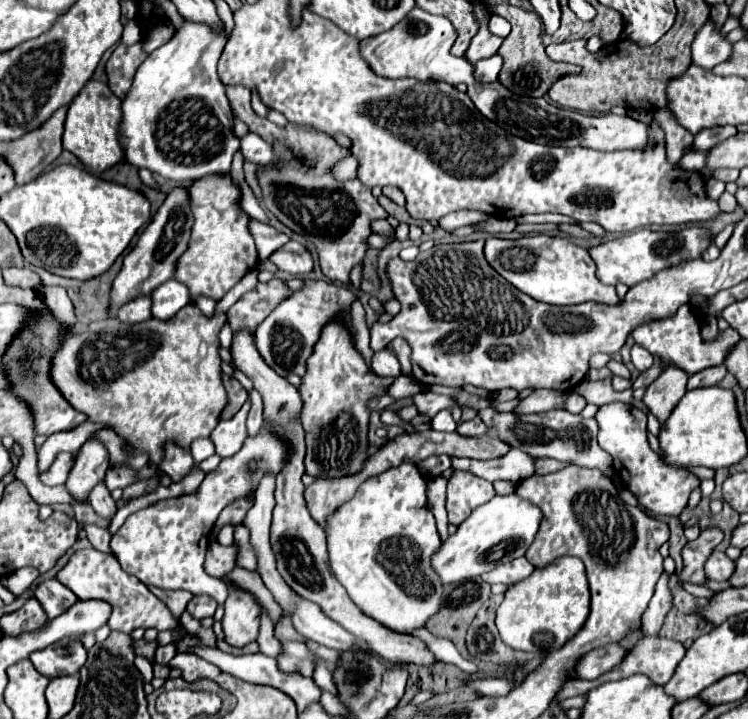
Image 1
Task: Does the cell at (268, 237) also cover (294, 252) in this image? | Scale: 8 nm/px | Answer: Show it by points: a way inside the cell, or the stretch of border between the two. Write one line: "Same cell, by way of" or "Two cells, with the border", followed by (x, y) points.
Two cells, with the border (270, 257), (276, 251), (278, 251), (279, 248), (282, 248), (284, 245), (286, 245), (286, 243), (289, 243), (291, 240)

